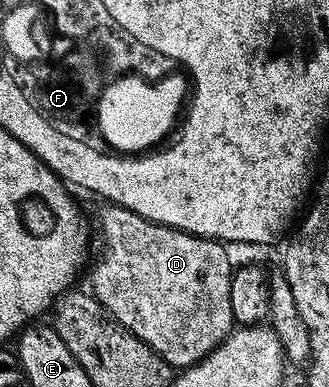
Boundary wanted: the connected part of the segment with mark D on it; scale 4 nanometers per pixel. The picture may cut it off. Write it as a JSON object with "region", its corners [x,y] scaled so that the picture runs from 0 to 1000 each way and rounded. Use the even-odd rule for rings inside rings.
{"region":[[[347,527],[304,532],[313,532],[301,543],[301,594],[313,602],[313,649],[301,656],[301,680],[277,698],[274,757],[289,765],[340,822],[359,829],[389,858],[401,860],[404,868],[422,871],[453,894],[462,910],[483,915],[523,951],[596,946],[614,925],[635,922],[690,876],[690,866],[702,860],[717,840],[696,770],[708,680],[702,682],[702,667],[690,659],[693,638],[647,615],[614,615],[608,605],[578,605],[523,584],[492,584],[486,574],[453,574],[426,553],[407,553],[401,543],[383,543],[374,532]]]}

